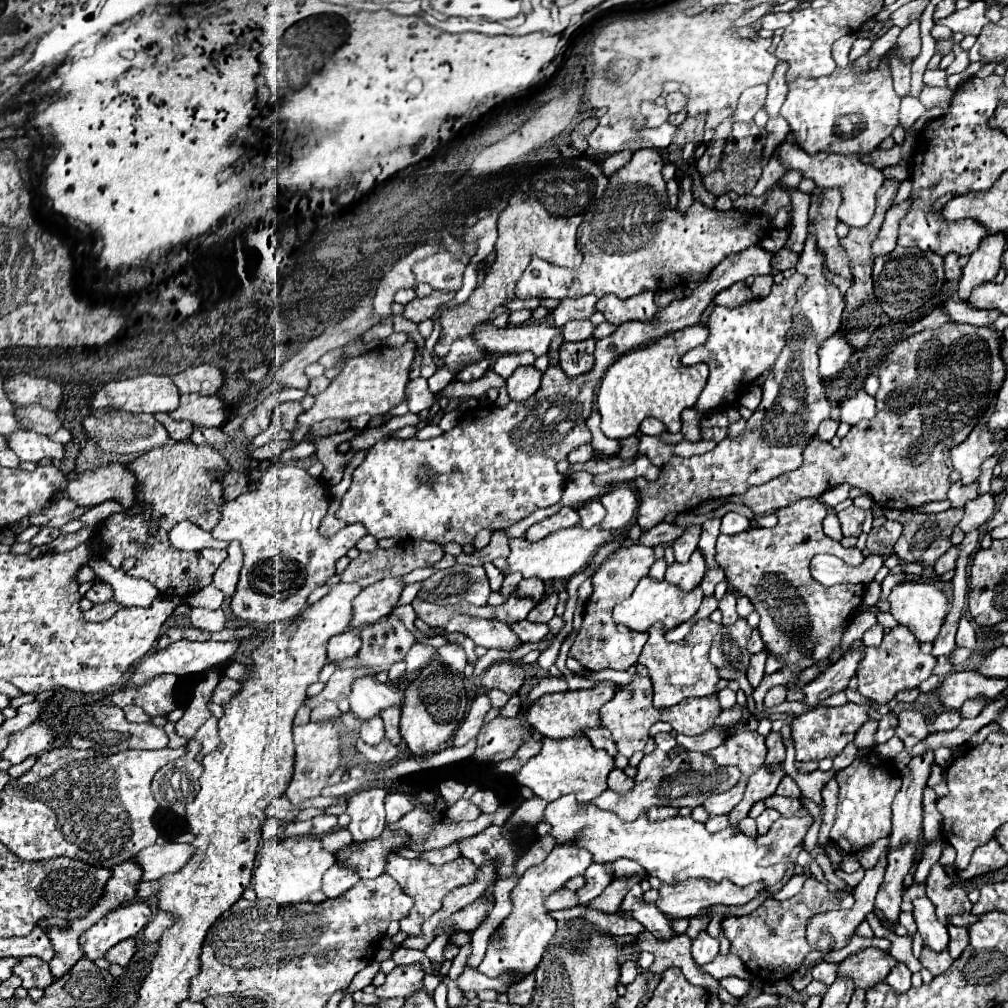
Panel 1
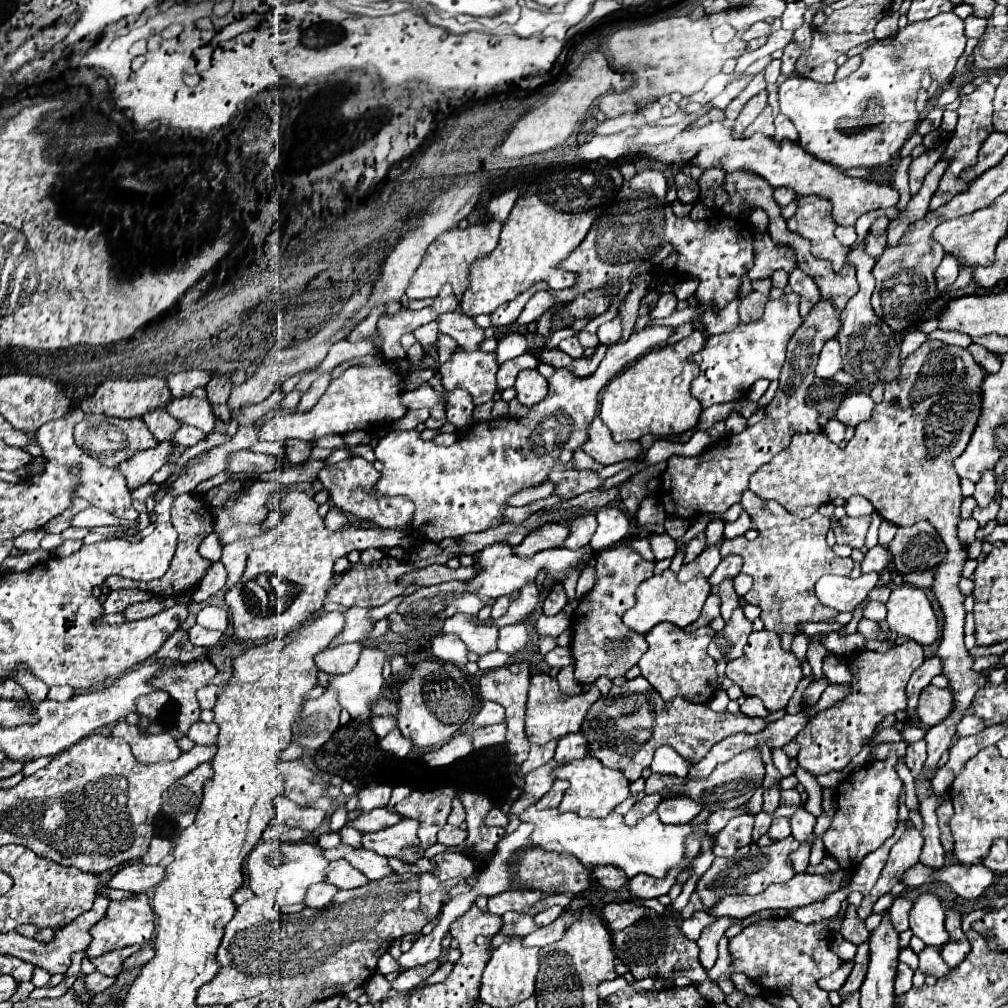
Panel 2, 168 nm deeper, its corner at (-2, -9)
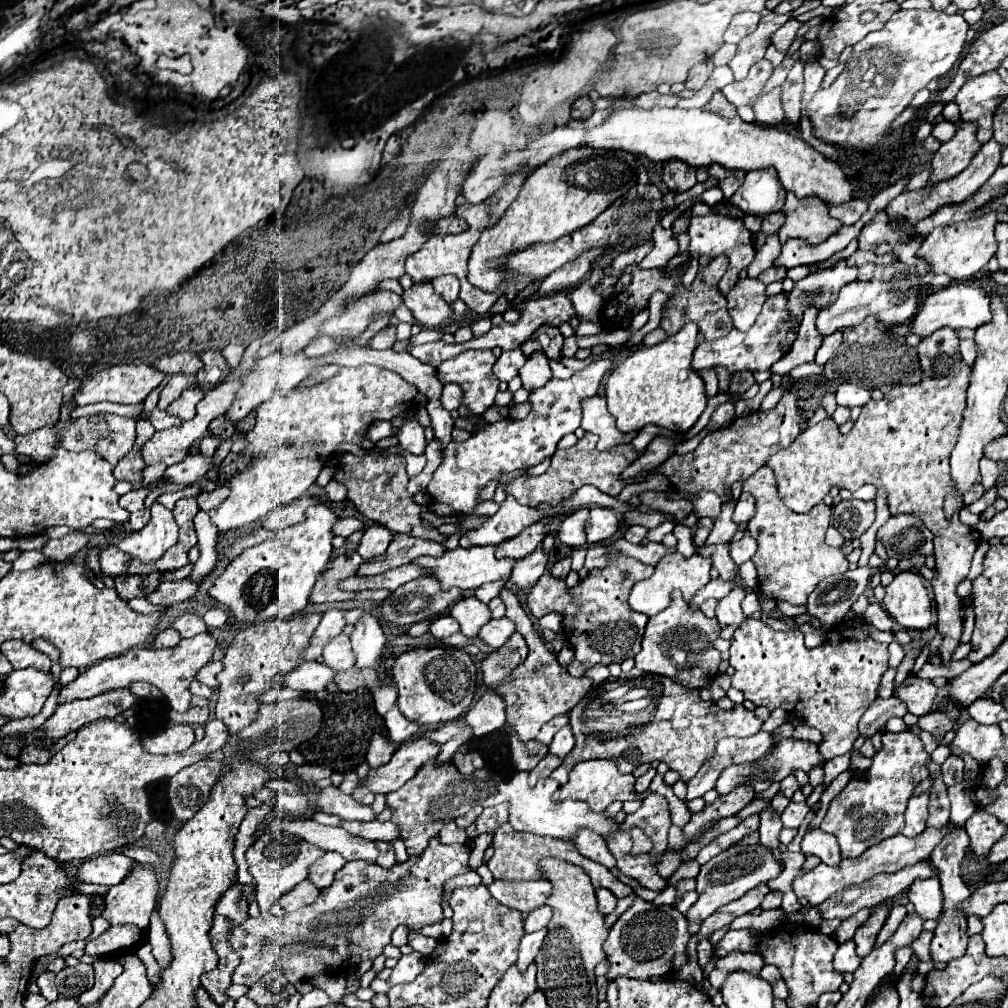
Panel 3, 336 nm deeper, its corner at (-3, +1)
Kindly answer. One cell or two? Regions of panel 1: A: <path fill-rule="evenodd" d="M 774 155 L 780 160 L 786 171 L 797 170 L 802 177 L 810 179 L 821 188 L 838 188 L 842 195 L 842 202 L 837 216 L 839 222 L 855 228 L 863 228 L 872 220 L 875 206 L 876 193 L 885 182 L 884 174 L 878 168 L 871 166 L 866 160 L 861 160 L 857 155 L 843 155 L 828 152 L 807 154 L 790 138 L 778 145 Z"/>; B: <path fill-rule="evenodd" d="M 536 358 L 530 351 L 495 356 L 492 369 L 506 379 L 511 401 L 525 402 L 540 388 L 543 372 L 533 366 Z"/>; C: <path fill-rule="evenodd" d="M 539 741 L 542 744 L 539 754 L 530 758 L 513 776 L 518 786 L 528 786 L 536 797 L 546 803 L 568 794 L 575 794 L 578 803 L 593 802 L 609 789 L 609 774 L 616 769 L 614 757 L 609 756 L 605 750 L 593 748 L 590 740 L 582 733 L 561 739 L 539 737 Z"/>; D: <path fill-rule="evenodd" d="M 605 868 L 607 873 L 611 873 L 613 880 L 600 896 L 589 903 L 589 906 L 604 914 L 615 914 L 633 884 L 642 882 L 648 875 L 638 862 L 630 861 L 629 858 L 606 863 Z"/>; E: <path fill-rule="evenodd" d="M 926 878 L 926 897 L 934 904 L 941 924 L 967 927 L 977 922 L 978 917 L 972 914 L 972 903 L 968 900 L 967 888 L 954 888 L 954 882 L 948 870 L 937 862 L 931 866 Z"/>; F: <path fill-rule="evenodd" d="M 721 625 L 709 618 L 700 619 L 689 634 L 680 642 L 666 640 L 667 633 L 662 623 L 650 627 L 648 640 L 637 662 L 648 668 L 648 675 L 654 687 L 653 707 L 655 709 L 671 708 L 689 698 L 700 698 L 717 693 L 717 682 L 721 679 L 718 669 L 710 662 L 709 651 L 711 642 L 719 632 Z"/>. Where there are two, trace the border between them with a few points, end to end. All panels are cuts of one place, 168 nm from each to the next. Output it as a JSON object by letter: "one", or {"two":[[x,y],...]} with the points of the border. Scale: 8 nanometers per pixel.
{"A":"one","B":{"two":[[532,365],[520,365],[507,379]]},"C":"one","D":{"two":[[643,877],[636,875],[613,879]]},"E":"one","F":"one"}

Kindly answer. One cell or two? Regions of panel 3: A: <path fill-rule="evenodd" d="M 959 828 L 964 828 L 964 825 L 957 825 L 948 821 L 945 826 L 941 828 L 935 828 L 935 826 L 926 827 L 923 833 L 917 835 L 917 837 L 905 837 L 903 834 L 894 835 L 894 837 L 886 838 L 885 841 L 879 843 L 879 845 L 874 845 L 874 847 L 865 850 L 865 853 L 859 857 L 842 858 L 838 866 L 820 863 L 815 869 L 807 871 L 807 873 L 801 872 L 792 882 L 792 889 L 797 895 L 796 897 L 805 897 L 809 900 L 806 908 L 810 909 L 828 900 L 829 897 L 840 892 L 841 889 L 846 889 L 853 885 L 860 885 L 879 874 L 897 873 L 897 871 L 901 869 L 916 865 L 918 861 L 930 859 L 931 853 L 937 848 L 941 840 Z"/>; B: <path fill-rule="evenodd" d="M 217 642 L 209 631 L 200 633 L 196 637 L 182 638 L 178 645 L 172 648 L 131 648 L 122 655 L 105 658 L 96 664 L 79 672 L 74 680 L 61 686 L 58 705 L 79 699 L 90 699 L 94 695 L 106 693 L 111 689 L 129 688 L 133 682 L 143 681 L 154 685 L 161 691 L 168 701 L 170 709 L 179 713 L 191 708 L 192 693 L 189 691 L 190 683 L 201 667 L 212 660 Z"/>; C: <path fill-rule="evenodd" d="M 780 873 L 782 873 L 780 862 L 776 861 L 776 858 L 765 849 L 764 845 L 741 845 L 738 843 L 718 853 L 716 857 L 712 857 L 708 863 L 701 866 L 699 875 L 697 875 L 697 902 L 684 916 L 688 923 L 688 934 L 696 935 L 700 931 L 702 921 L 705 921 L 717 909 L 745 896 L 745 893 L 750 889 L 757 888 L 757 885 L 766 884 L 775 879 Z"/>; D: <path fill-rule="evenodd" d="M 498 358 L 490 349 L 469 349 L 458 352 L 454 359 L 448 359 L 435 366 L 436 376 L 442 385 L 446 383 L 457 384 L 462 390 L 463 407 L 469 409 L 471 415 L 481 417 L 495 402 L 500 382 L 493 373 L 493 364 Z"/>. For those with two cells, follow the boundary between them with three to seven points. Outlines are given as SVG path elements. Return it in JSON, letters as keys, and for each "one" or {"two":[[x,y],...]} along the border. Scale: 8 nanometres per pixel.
{"A":"one","B":"one","C":"one","D":"one"}

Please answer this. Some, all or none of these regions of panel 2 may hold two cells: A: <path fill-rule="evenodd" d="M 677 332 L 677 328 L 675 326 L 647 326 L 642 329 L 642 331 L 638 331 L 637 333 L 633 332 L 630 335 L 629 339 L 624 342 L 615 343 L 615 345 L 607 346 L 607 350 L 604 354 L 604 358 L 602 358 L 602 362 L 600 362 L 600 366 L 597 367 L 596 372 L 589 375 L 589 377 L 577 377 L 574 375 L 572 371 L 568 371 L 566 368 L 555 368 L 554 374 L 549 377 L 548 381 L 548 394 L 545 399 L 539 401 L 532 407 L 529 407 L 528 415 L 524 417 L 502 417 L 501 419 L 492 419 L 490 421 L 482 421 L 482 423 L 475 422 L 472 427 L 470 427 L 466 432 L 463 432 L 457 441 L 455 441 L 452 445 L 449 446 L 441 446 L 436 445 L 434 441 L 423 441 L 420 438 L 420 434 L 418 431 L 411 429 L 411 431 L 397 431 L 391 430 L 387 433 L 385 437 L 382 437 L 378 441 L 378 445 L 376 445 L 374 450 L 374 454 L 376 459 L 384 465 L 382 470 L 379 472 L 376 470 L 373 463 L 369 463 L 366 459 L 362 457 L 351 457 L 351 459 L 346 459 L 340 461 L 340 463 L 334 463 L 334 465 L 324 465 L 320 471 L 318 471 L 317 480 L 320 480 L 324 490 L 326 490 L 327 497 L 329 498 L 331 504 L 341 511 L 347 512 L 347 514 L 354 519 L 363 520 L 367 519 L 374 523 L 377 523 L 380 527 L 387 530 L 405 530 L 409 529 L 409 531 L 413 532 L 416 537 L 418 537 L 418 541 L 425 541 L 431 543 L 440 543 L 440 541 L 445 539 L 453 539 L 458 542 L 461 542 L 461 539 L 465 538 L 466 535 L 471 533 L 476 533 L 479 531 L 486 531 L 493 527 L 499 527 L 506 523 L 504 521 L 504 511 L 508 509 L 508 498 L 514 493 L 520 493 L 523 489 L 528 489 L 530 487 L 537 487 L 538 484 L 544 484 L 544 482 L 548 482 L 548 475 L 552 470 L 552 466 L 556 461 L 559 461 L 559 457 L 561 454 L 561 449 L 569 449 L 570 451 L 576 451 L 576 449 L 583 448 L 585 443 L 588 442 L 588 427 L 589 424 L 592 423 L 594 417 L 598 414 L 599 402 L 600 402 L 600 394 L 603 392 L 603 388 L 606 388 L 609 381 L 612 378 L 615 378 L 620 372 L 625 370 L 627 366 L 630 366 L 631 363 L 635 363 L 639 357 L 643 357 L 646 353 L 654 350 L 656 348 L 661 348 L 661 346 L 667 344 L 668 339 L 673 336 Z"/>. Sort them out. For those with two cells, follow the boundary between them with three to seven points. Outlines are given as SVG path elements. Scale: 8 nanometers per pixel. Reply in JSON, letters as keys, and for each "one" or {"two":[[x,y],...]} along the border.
{"A":{"two":[[379,472],[368,492],[371,495],[405,496],[414,505],[408,528]]}}

